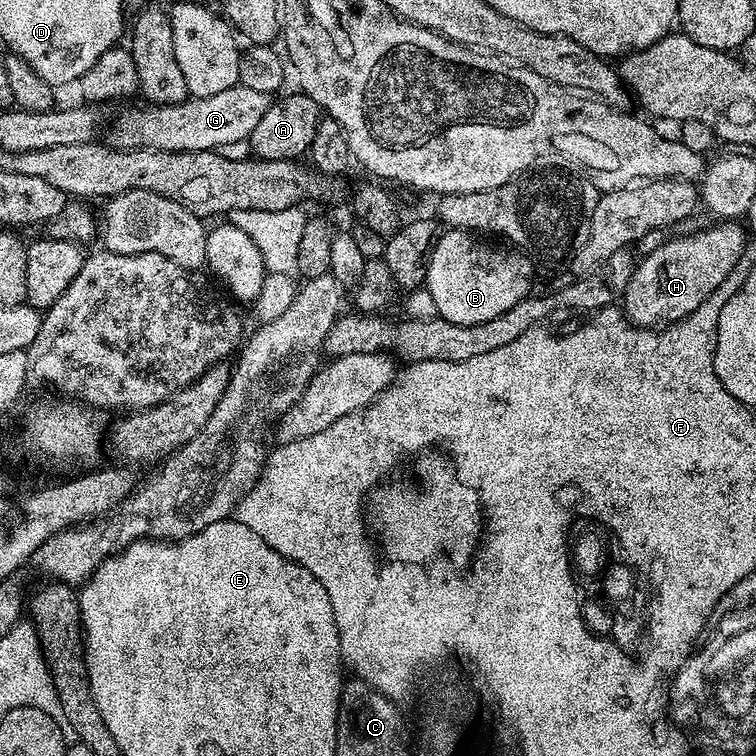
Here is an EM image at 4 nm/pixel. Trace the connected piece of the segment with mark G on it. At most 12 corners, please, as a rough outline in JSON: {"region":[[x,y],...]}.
{"region":[[238,83],[124,112],[113,148],[211,152],[247,140],[273,97]]}

